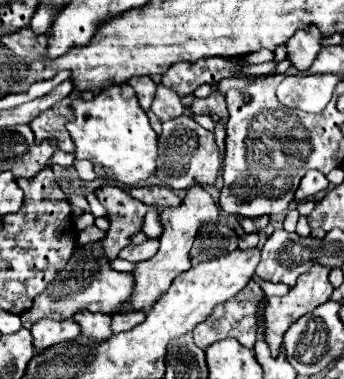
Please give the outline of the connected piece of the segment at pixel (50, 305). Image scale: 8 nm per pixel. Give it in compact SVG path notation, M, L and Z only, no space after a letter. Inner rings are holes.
M87 244L81 248L81 256L71 256L67 268L57 274L57 280L49 284L49 288L39 294L31 306L31 310L21 314L21 322L25 328L31 328L41 318L71 318L75 312L89 310L89 312L103 312L113 314L119 310L135 292L135 276L131 272L117 272L105 260L101 260L101 248L93 248Z

